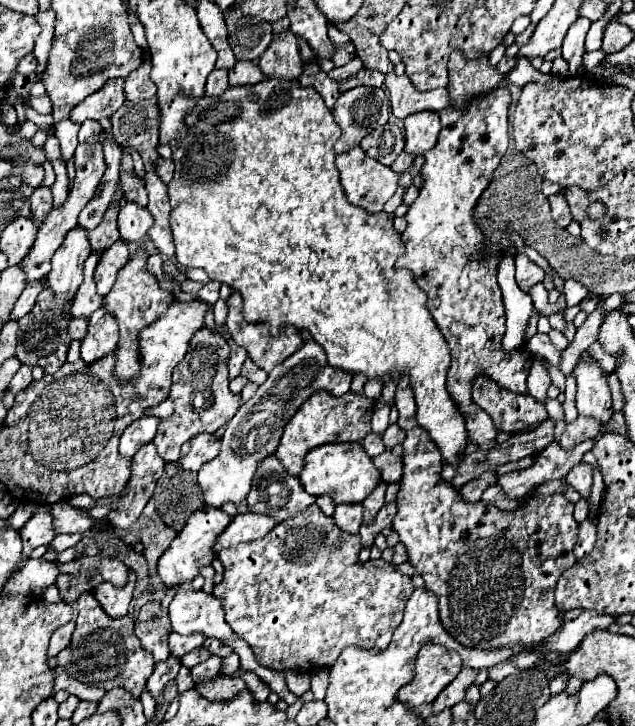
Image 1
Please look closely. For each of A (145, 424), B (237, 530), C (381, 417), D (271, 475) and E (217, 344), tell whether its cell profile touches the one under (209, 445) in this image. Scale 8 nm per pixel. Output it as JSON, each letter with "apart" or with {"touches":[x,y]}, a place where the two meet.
{"A":"apart","B":"apart","C":"apart","D":"apart","E":{"touches":[199,433]}}

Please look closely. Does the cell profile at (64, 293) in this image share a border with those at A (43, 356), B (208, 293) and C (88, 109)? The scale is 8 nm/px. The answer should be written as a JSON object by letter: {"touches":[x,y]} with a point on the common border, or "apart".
{"A":{"touches":[51,302]},"B":"apart","C":"apart"}

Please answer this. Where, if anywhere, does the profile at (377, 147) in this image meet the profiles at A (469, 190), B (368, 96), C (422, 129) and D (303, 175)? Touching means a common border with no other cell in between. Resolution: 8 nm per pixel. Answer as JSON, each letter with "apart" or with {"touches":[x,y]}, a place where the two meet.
{"A":"apart","B":{"touches":[371,131]},"C":{"touches":[404,139]},"D":"apart"}

